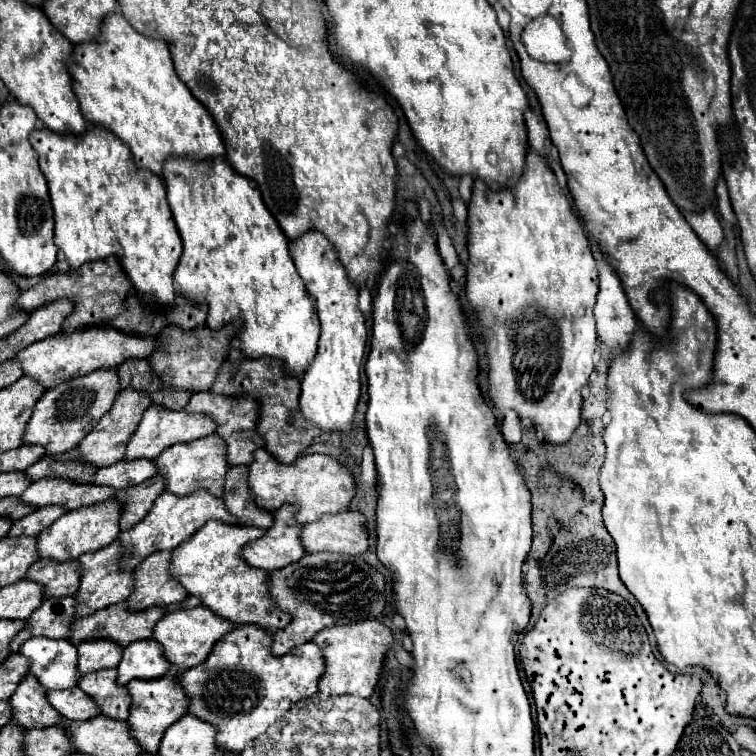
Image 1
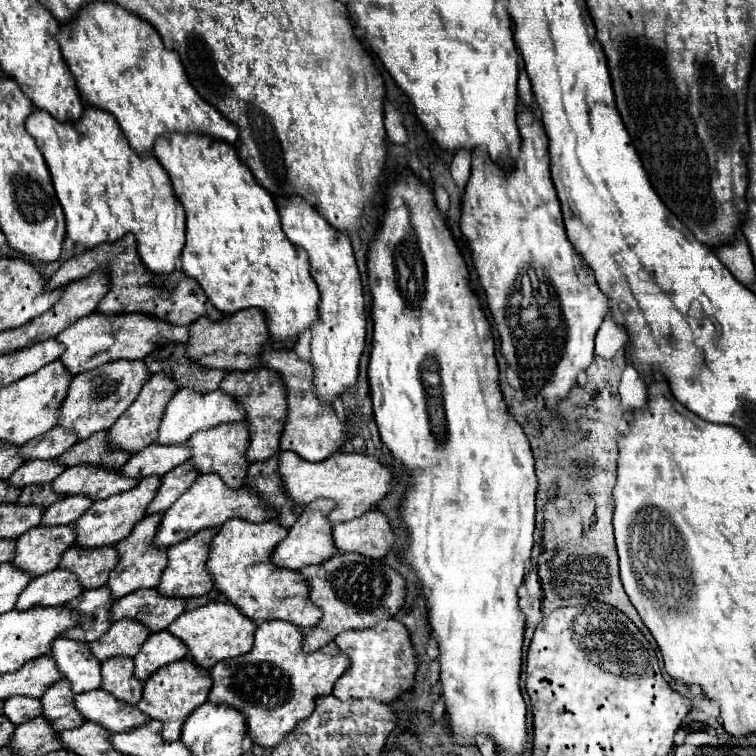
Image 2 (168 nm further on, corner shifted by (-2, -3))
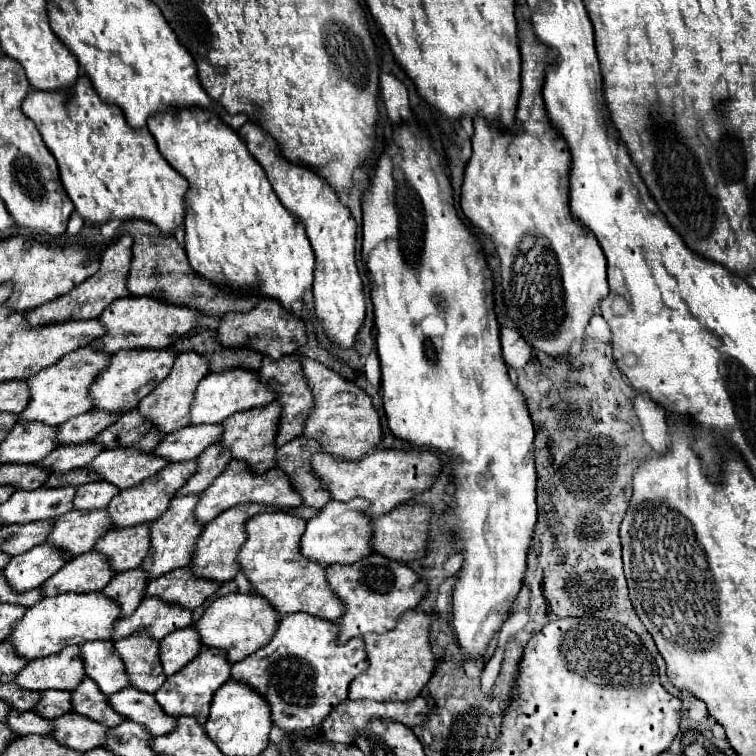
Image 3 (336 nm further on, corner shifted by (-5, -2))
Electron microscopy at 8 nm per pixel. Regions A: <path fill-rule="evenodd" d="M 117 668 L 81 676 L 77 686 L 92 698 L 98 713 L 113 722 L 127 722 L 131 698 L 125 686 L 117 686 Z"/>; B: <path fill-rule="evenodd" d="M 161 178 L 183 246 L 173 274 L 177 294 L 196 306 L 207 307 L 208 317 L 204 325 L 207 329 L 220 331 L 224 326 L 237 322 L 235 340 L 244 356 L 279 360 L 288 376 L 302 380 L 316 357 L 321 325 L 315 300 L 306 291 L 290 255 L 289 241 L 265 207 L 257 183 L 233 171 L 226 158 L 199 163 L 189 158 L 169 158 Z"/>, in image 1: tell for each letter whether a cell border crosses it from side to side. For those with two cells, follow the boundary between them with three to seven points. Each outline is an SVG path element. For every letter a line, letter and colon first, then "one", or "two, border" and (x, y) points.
A: one
B: one

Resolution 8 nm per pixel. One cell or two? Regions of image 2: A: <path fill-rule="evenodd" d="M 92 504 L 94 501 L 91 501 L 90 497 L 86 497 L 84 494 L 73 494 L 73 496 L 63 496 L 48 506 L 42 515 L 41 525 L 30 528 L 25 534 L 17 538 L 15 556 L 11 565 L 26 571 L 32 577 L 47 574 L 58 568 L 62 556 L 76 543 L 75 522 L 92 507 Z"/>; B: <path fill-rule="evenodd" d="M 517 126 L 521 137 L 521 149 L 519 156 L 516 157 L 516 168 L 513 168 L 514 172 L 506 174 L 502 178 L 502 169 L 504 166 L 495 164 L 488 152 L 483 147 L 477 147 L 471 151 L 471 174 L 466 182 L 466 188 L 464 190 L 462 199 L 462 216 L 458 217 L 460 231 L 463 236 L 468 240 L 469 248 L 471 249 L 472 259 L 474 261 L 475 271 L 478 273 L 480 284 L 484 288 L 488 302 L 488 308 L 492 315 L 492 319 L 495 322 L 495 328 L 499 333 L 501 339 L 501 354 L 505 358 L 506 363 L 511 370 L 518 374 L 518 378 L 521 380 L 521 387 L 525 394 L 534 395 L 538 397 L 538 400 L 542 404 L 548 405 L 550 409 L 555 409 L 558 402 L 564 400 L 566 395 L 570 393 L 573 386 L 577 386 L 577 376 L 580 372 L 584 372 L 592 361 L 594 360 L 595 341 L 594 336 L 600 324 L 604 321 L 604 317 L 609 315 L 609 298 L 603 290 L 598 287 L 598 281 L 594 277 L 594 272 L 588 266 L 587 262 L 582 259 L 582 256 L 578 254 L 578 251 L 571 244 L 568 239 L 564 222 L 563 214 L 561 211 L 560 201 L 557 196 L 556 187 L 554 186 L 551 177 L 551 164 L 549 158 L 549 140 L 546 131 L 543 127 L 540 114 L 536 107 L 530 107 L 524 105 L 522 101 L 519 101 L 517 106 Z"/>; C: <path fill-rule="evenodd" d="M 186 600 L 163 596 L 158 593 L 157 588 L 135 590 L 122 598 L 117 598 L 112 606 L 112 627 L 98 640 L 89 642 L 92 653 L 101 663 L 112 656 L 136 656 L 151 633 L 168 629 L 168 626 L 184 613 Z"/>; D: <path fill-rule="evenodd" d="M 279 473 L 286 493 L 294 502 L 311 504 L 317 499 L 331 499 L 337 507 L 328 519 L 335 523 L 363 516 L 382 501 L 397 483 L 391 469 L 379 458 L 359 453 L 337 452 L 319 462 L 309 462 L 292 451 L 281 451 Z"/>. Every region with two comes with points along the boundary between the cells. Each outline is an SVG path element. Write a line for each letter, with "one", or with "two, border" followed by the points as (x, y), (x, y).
A: two, border (74, 523), (57, 525), (41, 525)
B: one
C: two, border (113, 622), (122, 618), (130, 618), (140, 621), (151, 632)
D: one

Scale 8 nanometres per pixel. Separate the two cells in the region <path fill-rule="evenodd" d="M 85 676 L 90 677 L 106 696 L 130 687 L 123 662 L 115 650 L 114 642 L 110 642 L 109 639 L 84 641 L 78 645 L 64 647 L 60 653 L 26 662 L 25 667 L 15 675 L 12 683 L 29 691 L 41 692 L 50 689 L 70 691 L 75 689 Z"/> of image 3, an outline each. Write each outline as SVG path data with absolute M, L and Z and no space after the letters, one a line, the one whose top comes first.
M110 640L84 641L78 643L79 654L86 676L97 684L103 695L113 695L130 687L125 667Z
M78 645L64 647L60 653L26 662L13 682L29 691L75 689L86 676Z

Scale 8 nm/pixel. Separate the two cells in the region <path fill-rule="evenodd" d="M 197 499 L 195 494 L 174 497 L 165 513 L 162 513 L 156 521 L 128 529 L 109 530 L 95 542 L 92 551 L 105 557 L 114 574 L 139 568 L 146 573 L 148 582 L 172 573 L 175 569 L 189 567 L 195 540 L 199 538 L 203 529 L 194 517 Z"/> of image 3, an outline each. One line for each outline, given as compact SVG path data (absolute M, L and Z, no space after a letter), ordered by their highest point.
M195 494L174 497L167 506L165 513L149 524L150 547L148 555L139 565L148 582L172 573L175 569L190 566L191 555L194 551L195 540L201 535L202 525L197 524L194 509L198 497Z
M149 524L109 530L95 542L92 551L105 557L114 574L138 569L150 547Z

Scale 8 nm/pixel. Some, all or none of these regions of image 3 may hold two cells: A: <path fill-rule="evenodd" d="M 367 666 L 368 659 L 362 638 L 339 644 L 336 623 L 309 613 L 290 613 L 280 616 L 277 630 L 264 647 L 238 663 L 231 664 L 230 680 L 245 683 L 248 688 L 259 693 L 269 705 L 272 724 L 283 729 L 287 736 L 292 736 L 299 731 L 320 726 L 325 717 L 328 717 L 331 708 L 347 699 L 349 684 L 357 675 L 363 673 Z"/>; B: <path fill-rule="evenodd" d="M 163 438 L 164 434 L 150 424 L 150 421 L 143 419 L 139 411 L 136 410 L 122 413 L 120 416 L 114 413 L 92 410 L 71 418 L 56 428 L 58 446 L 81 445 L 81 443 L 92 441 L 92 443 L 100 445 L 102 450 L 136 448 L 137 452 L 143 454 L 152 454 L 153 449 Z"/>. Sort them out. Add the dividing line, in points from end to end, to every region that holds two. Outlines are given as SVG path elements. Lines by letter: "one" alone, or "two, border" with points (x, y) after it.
A: one
B: two, border (118, 416), (105, 427), (91, 440)

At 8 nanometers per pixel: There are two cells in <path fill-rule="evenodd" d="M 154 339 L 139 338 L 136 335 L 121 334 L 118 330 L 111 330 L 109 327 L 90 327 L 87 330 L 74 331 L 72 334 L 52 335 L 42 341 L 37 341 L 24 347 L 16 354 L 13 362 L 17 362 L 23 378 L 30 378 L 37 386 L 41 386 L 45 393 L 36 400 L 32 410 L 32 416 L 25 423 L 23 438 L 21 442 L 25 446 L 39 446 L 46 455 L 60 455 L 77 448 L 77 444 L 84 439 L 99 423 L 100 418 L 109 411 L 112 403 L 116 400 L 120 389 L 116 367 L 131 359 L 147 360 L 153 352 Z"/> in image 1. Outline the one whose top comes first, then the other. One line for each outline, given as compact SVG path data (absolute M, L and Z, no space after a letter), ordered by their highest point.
M90 327L87 330L74 331L72 334L52 335L24 347L16 354L13 362L17 362L23 378L30 378L43 390L51 390L60 384L71 382L74 378L93 374L99 370L115 370L122 363L131 359L147 360L153 352L154 339L139 338L136 335L121 334L109 327Z
M116 370L95 371L93 374L83 375L83 378L74 378L71 382L45 390L40 399L36 400L32 416L25 423L21 442L25 446L39 446L46 455L51 456L77 448L77 444L109 411L118 394L120 389Z

